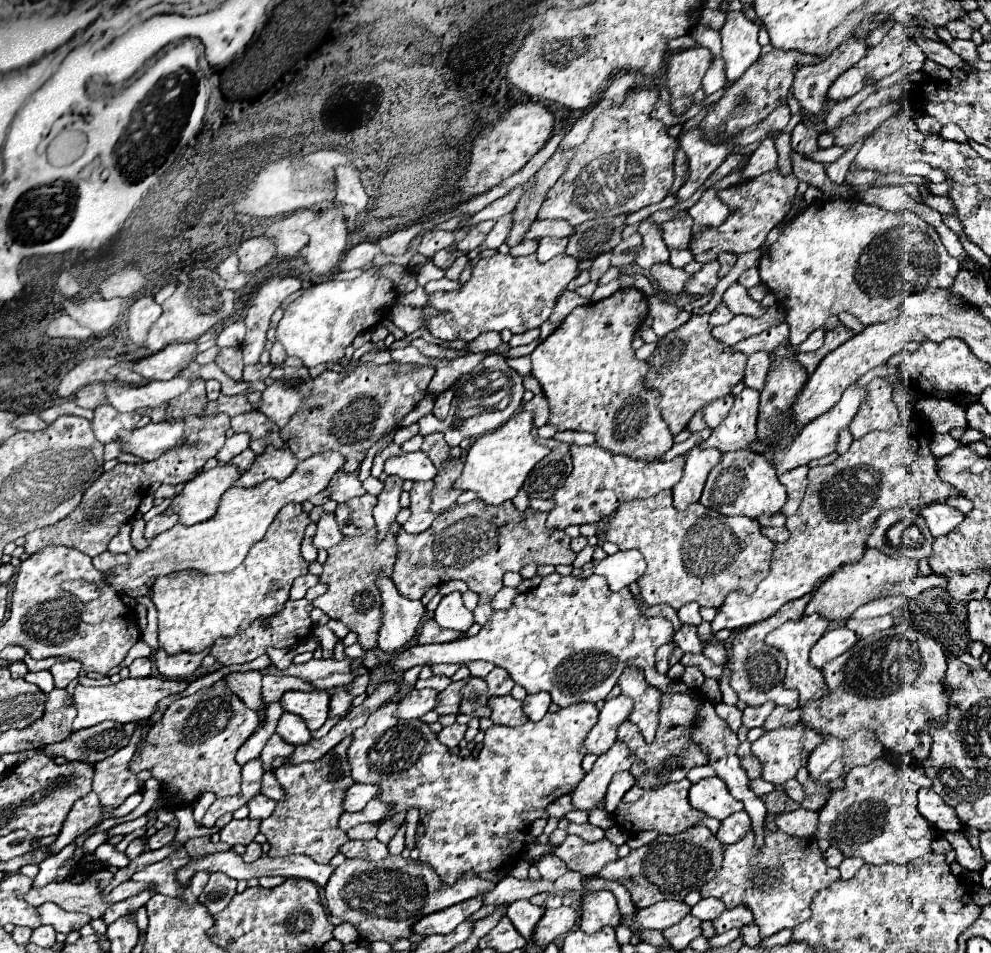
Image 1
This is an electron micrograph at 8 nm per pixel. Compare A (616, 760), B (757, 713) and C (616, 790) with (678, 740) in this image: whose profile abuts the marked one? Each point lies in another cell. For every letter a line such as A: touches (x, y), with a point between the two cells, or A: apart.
A: touches (629, 749)
B: apart
C: touches (633, 776)

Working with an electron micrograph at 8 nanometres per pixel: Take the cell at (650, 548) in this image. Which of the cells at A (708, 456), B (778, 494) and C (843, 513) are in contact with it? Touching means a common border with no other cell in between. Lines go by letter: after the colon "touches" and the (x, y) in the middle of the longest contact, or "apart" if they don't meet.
A: touches (675, 507)
B: touches (725, 515)
C: touches (757, 583)

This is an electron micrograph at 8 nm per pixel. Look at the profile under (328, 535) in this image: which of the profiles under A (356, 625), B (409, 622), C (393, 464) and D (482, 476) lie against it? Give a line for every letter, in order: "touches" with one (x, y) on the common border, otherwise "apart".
A: touches (335, 544)
B: apart
C: apart
D: apart

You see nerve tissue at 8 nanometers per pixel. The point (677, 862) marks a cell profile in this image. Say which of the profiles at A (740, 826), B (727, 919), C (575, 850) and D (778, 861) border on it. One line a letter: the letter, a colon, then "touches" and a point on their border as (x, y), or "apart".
A: touches (718, 840)
B: apart
C: touches (604, 866)
D: touches (717, 870)

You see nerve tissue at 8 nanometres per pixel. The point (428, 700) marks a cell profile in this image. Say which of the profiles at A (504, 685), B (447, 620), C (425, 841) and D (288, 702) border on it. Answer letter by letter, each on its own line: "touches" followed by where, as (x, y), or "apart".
A: apart
B: apart
C: touches (401, 718)
D: apart

